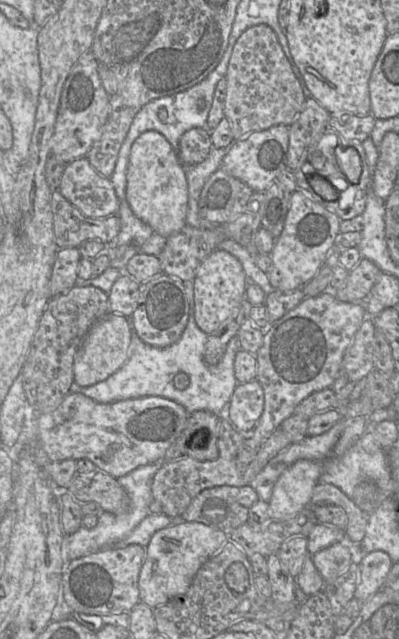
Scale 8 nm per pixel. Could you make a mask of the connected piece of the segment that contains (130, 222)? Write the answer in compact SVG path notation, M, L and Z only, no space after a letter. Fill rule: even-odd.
M126 197L119 201L117 215L121 220L120 231L107 245L115 249L118 259L110 260L109 266L124 271L129 260L138 253L160 255L167 237L155 233L148 224L136 217Z

